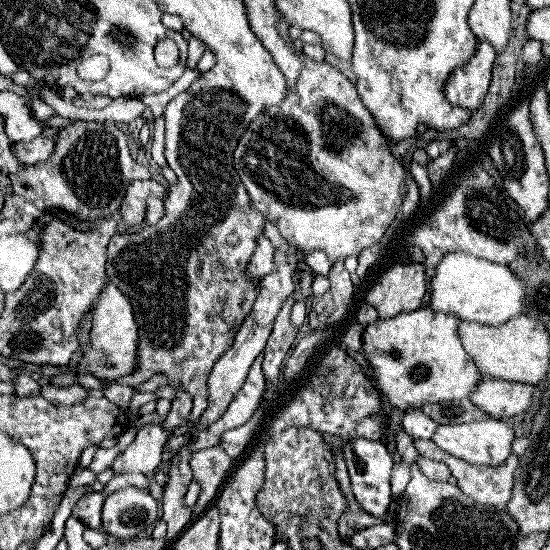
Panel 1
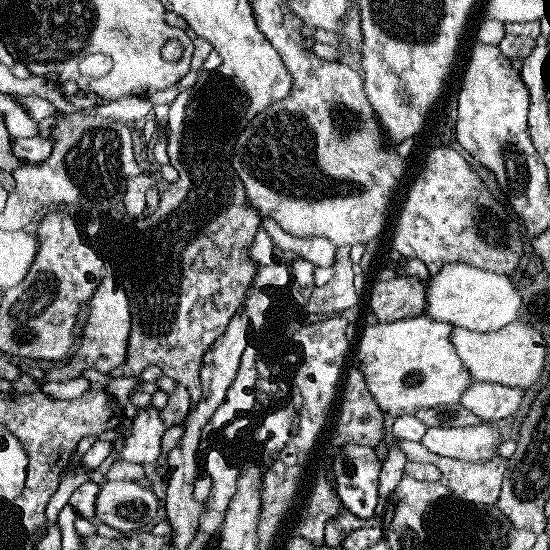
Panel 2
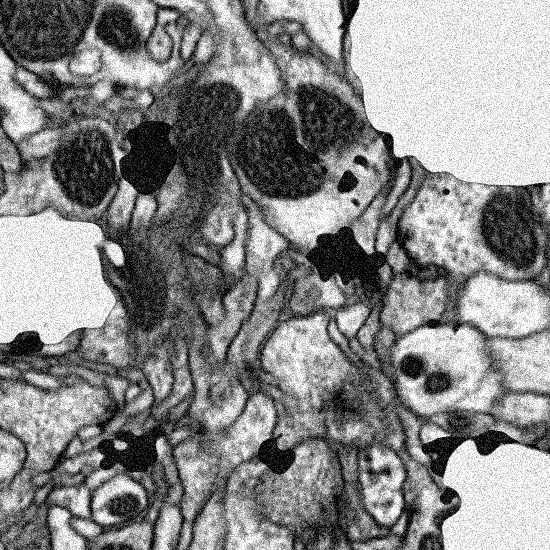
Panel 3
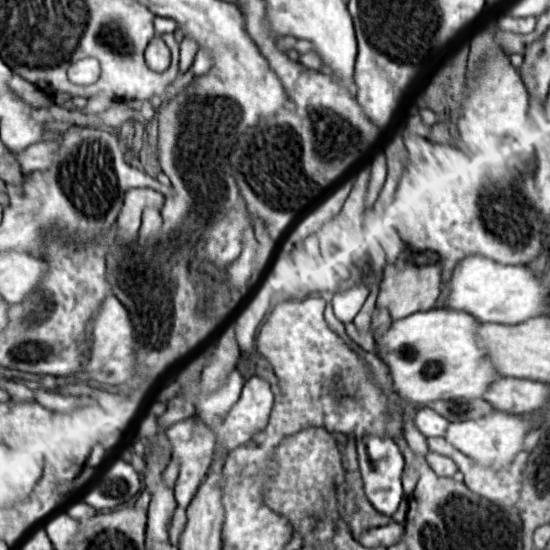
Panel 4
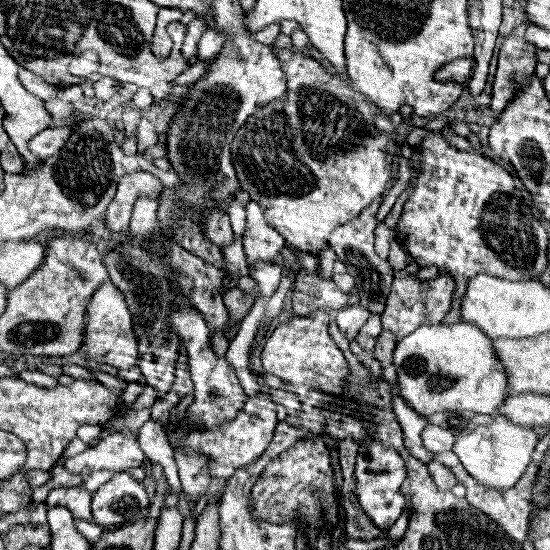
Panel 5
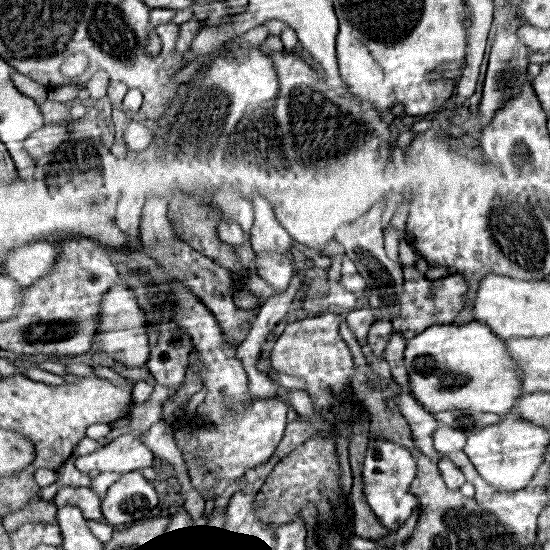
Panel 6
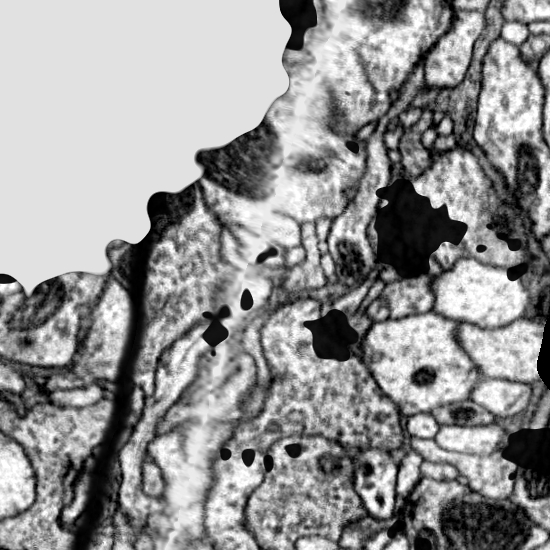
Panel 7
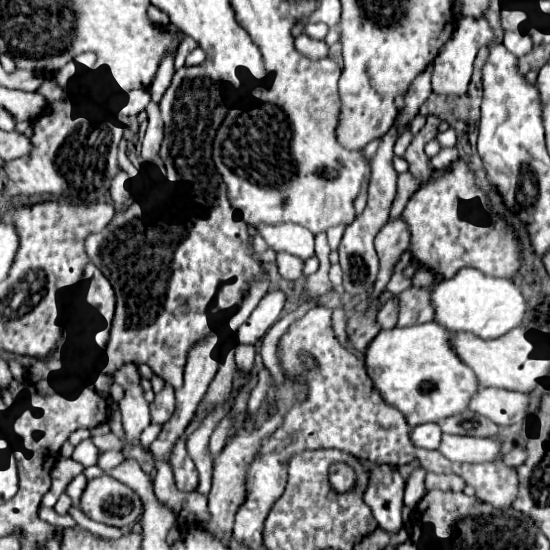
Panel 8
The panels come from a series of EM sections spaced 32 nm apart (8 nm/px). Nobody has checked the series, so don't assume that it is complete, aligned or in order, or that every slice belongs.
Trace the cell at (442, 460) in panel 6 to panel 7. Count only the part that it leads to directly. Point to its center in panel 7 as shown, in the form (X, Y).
(442, 472)

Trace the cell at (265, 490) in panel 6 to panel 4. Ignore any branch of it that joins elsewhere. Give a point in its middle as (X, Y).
(310, 489)

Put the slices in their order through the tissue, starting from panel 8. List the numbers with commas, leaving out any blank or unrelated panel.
8, 7, 2, 1, 4, 3, 5, 6

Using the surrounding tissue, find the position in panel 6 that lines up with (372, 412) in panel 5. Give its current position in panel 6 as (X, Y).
(381, 411)

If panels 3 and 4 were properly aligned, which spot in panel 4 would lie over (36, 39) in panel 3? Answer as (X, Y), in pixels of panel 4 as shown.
(32, 47)

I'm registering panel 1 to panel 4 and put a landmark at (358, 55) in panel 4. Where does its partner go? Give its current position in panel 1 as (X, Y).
(356, 41)

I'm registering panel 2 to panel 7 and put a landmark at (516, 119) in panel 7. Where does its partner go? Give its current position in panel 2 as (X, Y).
(499, 122)

